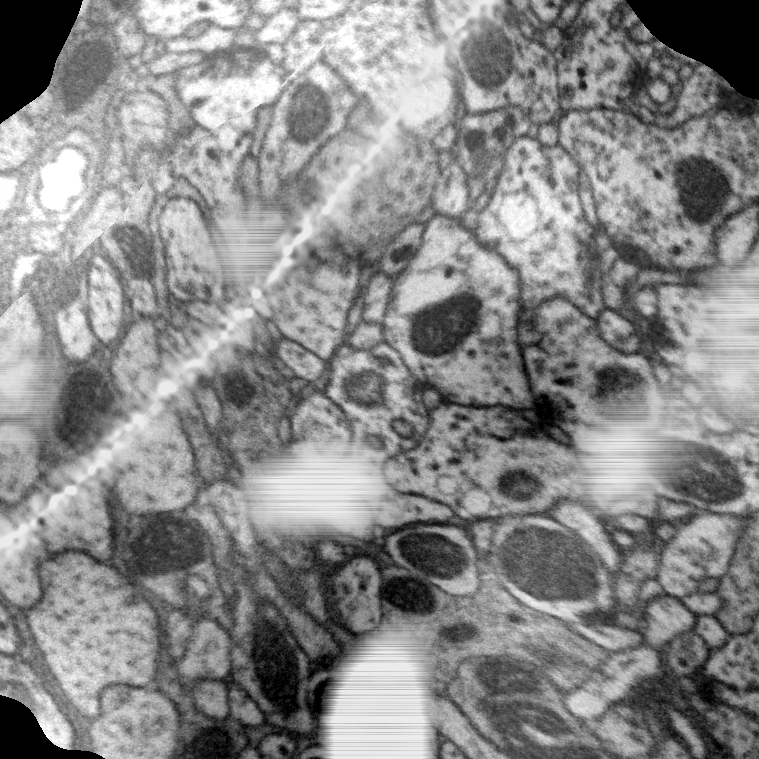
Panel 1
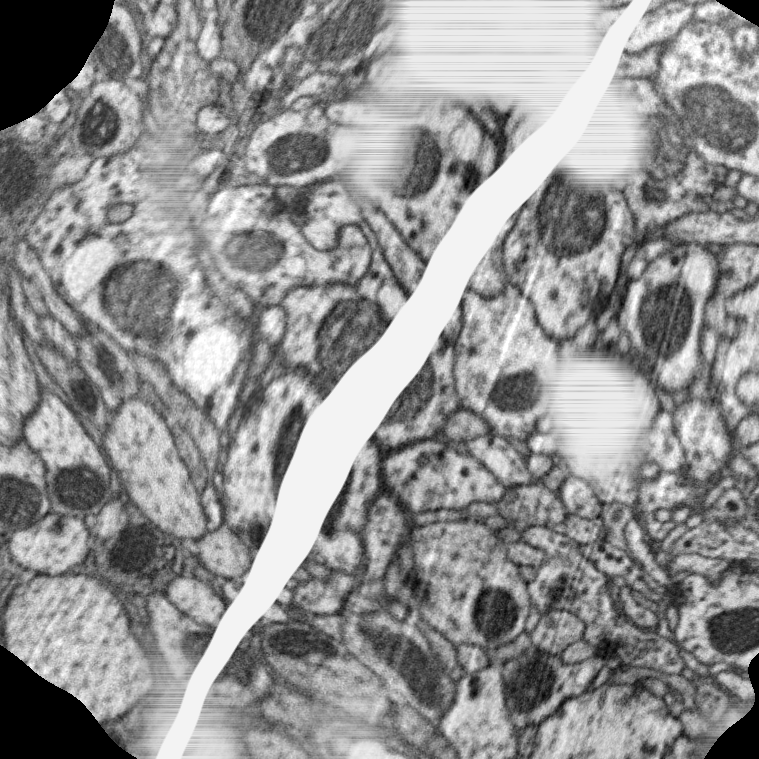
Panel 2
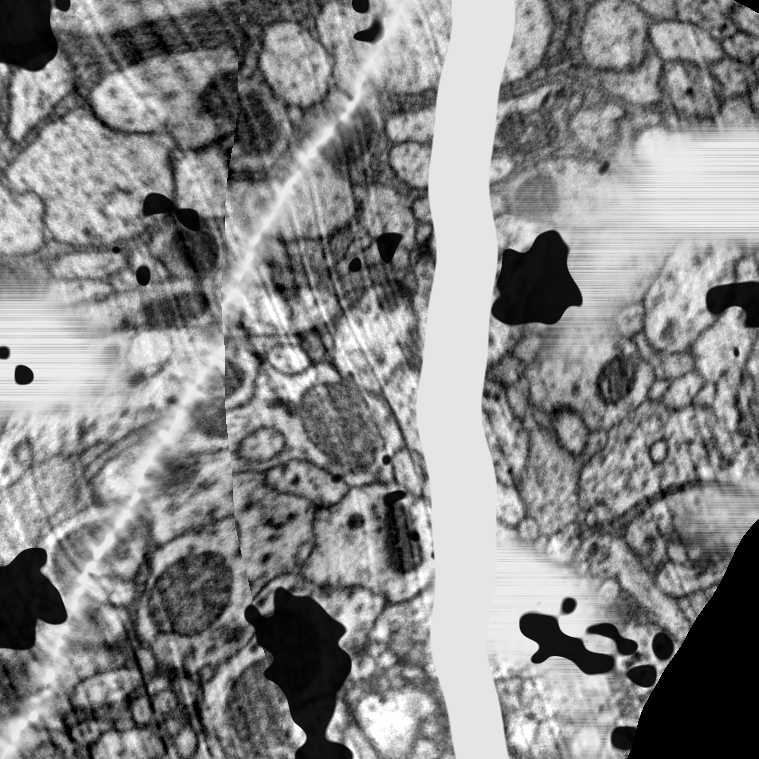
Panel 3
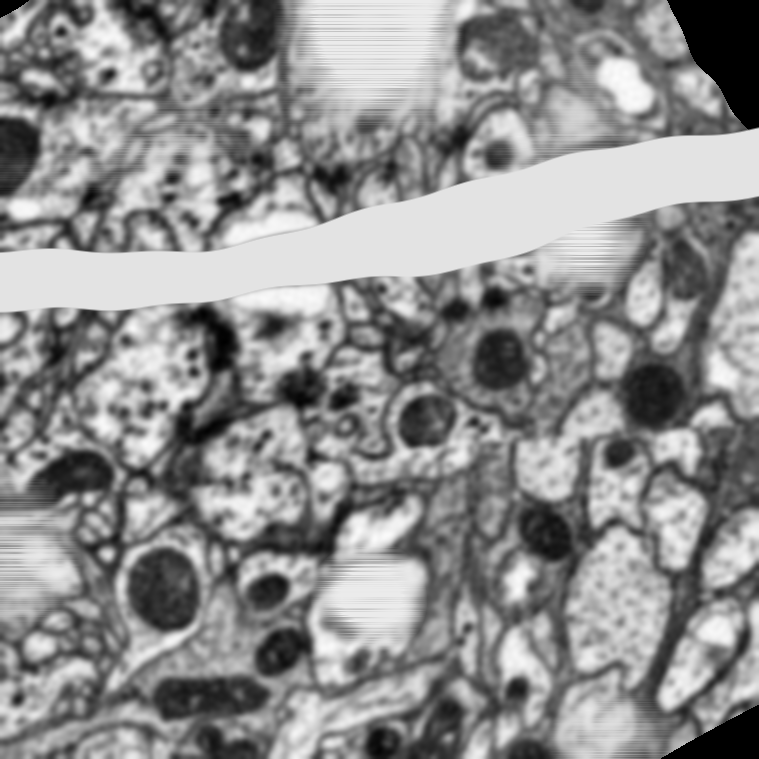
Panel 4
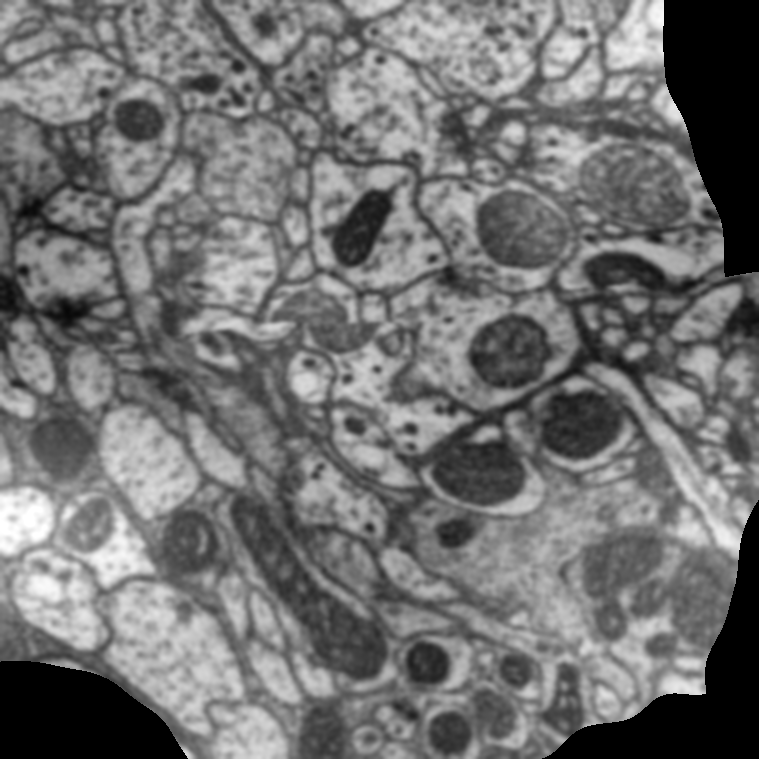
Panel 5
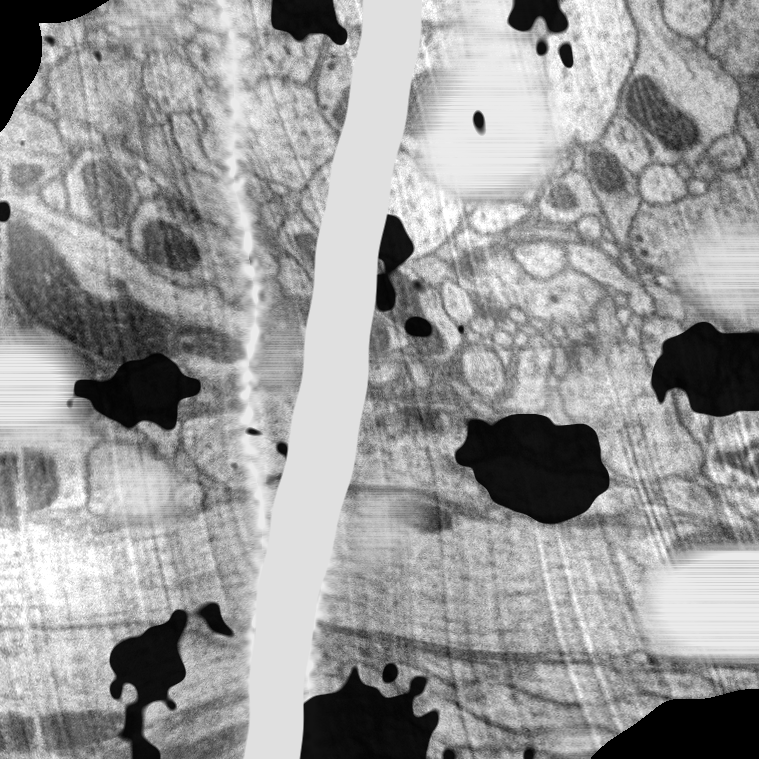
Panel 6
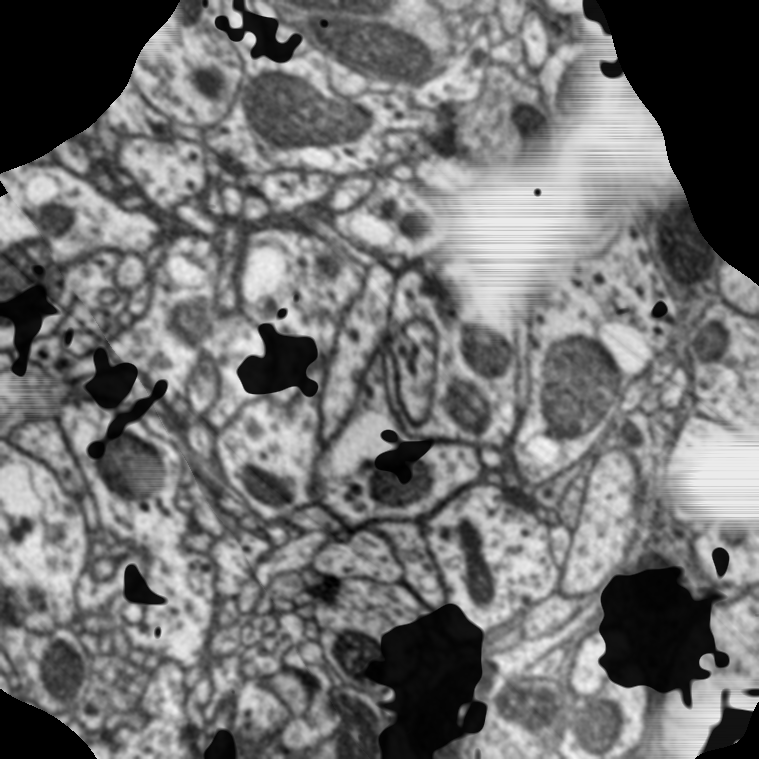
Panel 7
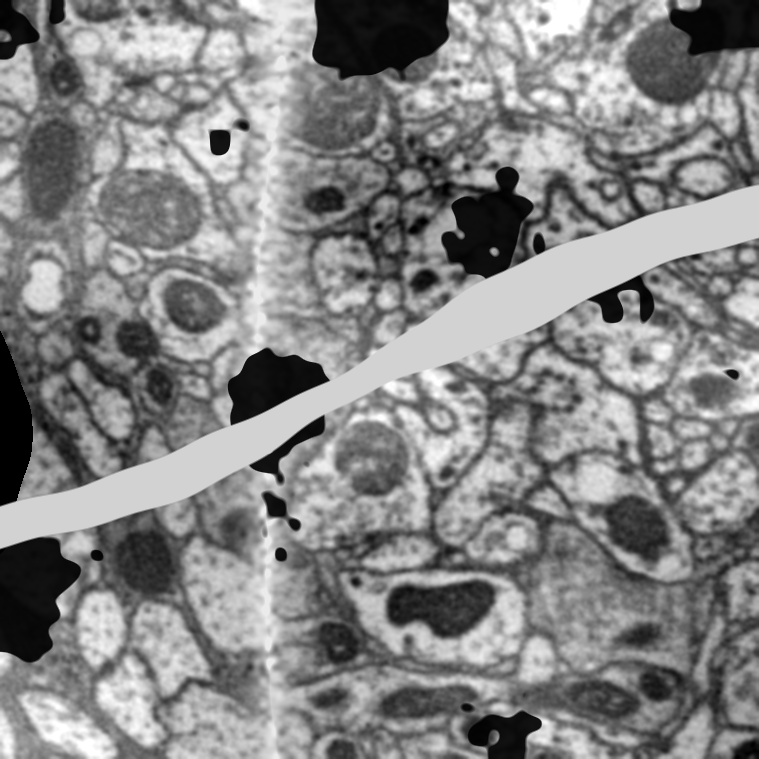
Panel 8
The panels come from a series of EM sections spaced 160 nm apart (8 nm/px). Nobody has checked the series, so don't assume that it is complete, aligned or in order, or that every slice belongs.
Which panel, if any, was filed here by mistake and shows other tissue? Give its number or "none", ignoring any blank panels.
6

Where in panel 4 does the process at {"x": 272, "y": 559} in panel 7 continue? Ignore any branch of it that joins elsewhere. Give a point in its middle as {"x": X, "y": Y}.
{"x": 356, "y": 310}

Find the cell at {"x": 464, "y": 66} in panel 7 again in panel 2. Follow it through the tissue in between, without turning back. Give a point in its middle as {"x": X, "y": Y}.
{"x": 209, "y": 44}

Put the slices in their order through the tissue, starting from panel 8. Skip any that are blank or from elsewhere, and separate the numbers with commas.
8, 4, 1, 5, 3, 2, 7

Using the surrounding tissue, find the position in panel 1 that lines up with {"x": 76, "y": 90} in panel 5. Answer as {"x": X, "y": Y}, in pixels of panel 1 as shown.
{"x": 232, "y": 98}

